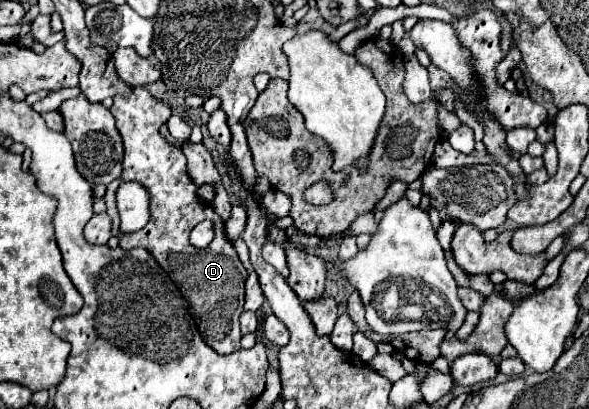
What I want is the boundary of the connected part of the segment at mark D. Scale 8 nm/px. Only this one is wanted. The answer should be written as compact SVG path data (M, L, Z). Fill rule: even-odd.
M133 87L131 95L115 95L111 113L117 121L117 129L123 137L125 159L123 159L123 177L107 185L105 203L107 215L113 221L113 235L119 237L121 249L145 247L157 263L169 273L169 277L177 283L181 295L189 301L189 307L197 319L197 329L205 343L213 347L219 355L229 355L241 349L241 331L239 331L239 315L243 313L243 295L245 295L245 279L247 271L237 257L233 243L225 235L225 227L221 217L213 211L211 205L201 205L197 199L197 185L189 179L185 167L185 155L181 145L167 143L159 135L159 127L165 125L171 117L171 109L157 101L145 87ZM123 181L141 183L151 199L149 199L149 223L133 233L121 233L119 219L115 219L115 193ZM203 219L213 221L215 237L207 249L195 249L189 243L191 229Z

